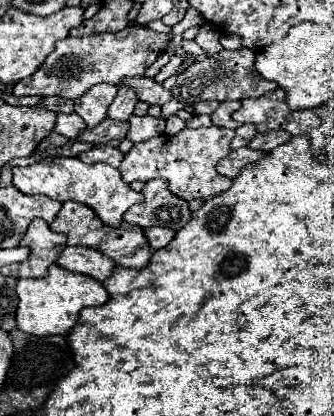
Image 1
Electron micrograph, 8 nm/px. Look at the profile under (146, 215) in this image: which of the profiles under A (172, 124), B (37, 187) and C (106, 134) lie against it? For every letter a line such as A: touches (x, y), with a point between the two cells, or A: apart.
A: apart
B: touches (134, 204)
C: apart

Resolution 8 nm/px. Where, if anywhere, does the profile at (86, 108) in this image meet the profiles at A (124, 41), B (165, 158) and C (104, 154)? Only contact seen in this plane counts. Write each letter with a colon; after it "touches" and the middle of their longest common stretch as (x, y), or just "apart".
A: touches (93, 85)
B: apart
C: apart

